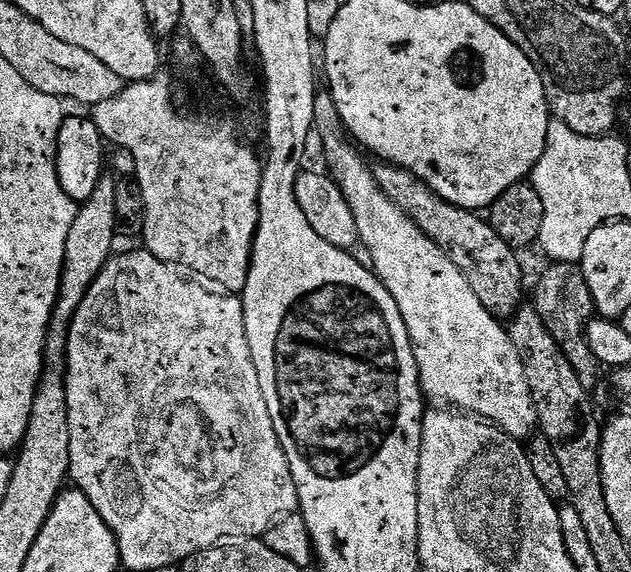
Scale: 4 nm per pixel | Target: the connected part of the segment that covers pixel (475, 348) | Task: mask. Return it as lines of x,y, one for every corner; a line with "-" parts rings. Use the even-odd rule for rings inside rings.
321,89
317,92
313,125
316,138
321,138
321,147
325,150
324,170
335,181
335,185
339,185
343,197
347,197
347,205
351,205
351,213
355,213
360,246
365,247
372,270
381,278
381,284
385,286
387,293
395,297
395,305
399,305
399,313
407,325
409,340
413,342
417,372
421,374
422,392
428,398
430,395
433,399
442,399
445,402
442,404
450,408
488,419
513,439
528,440
539,427
537,410
533,408
533,394
523,373
523,361
519,353
515,353
515,345
511,345
511,337
502,320
495,318
485,308
483,301
475,297
475,289
471,289
467,277
463,277
455,261
451,261
451,257
447,257
447,253
439,249
439,245
435,245
435,241
427,237
427,233
419,229
419,225
415,225
415,221
407,217
407,213
403,213
399,205
391,202
383,189
379,189
379,181
375,181
373,176
373,167
365,164
366,156
345,130
339,117
339,109
328,90

